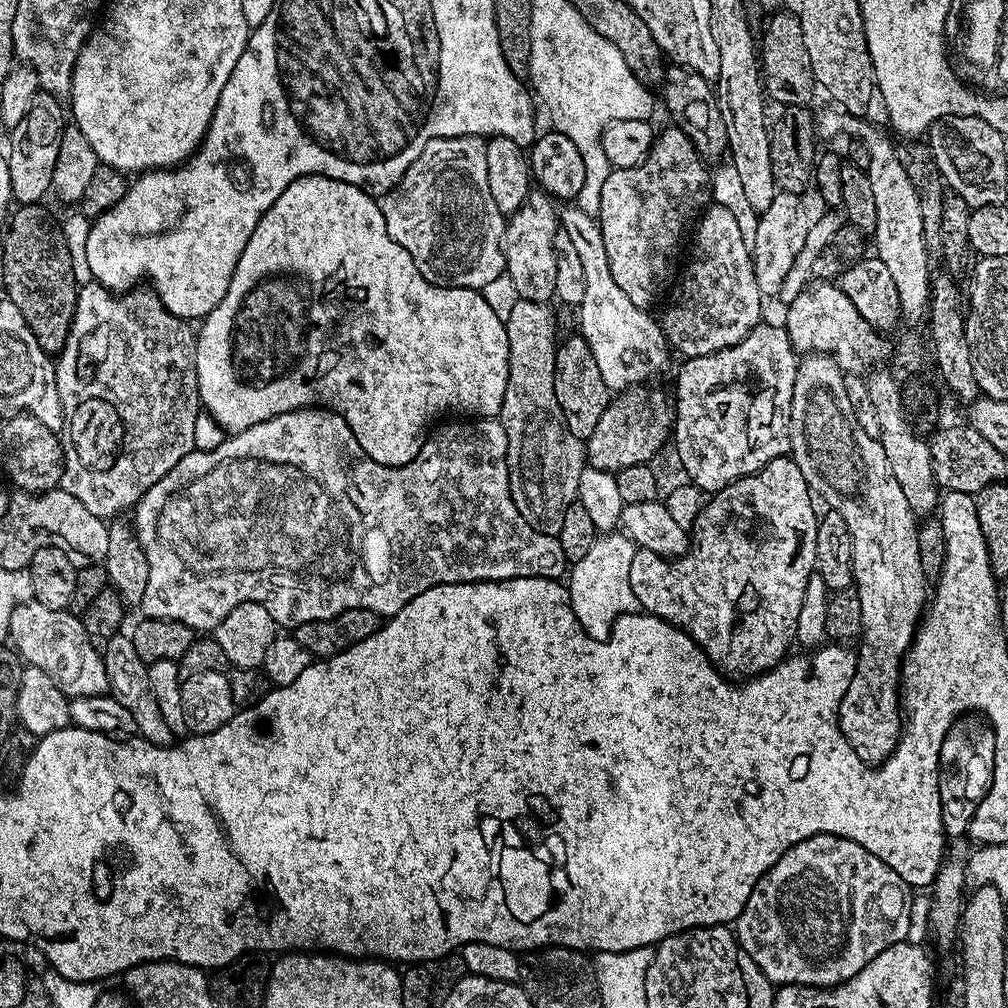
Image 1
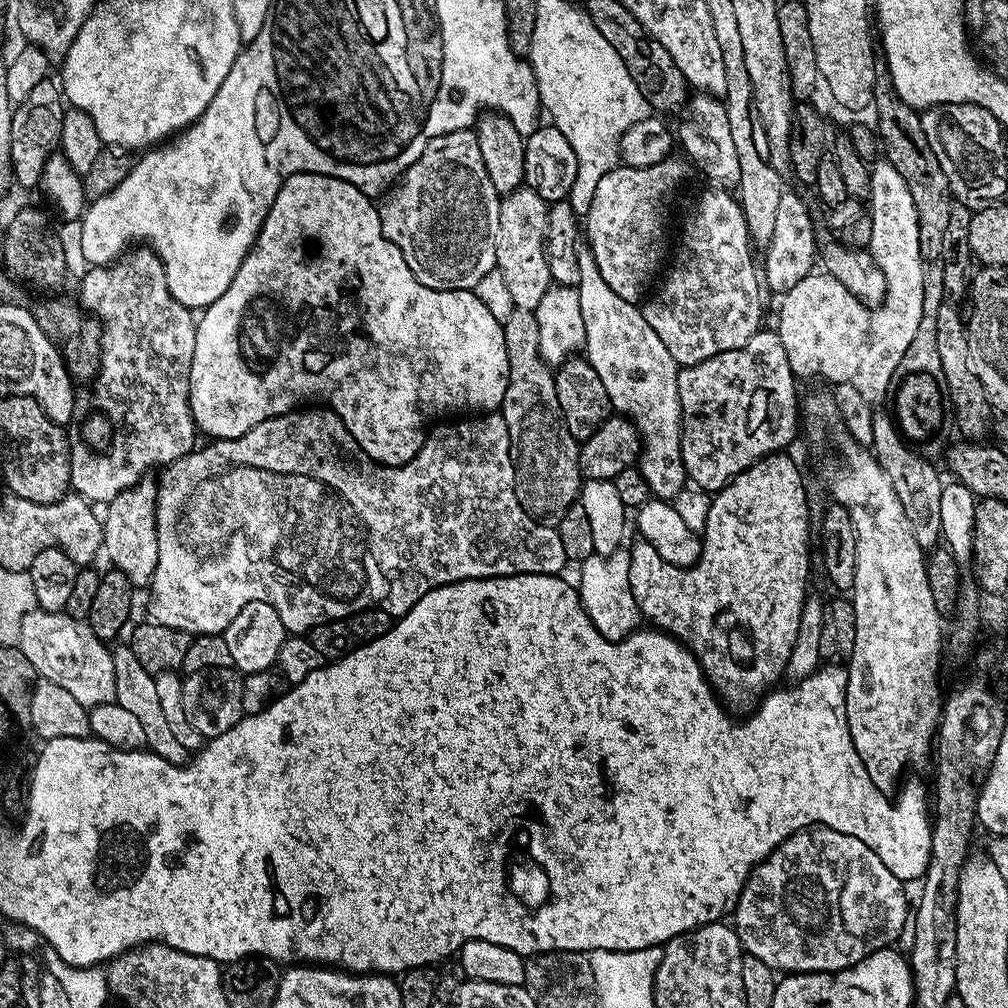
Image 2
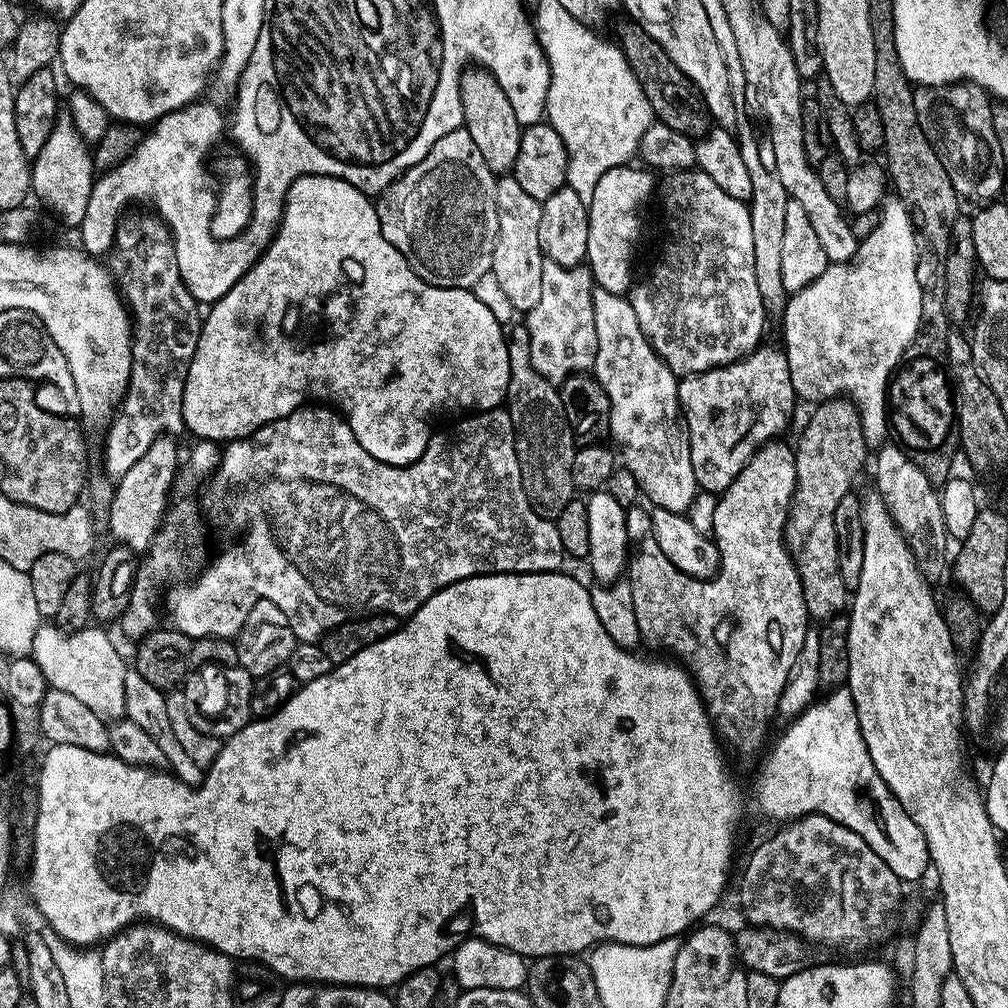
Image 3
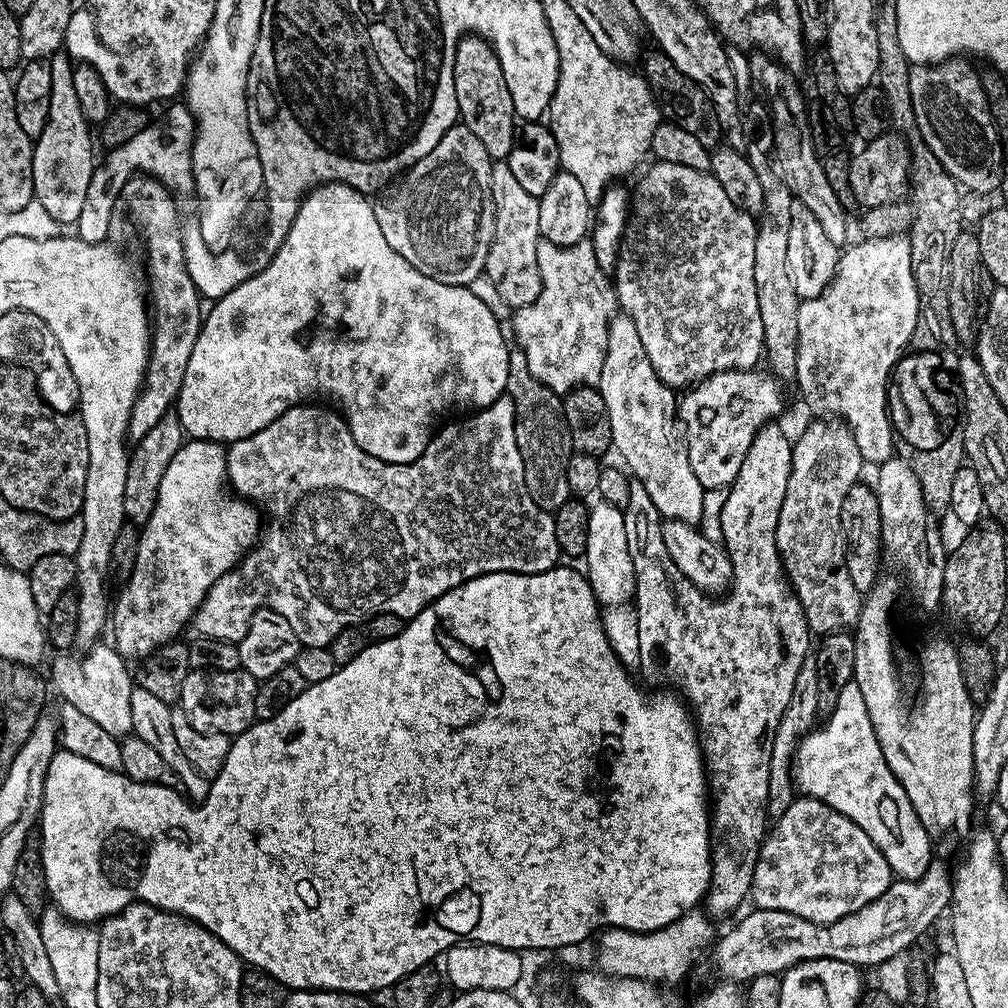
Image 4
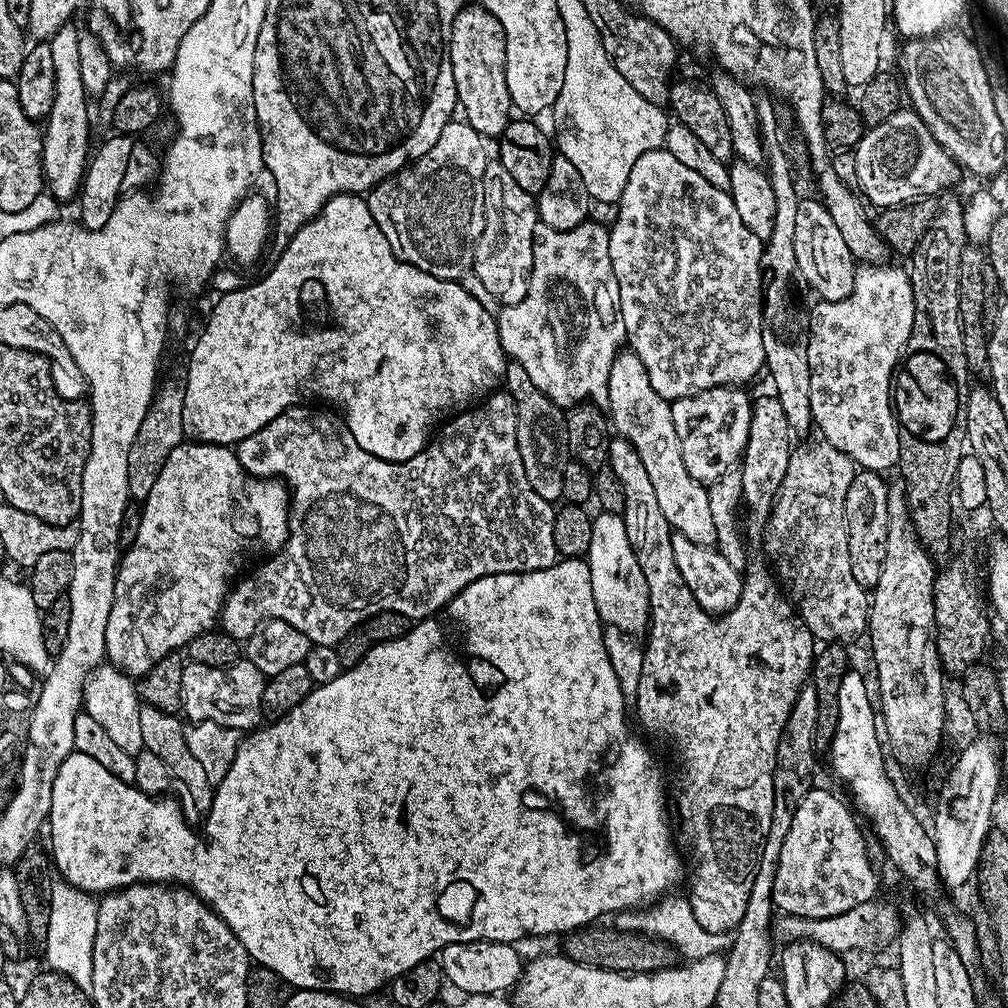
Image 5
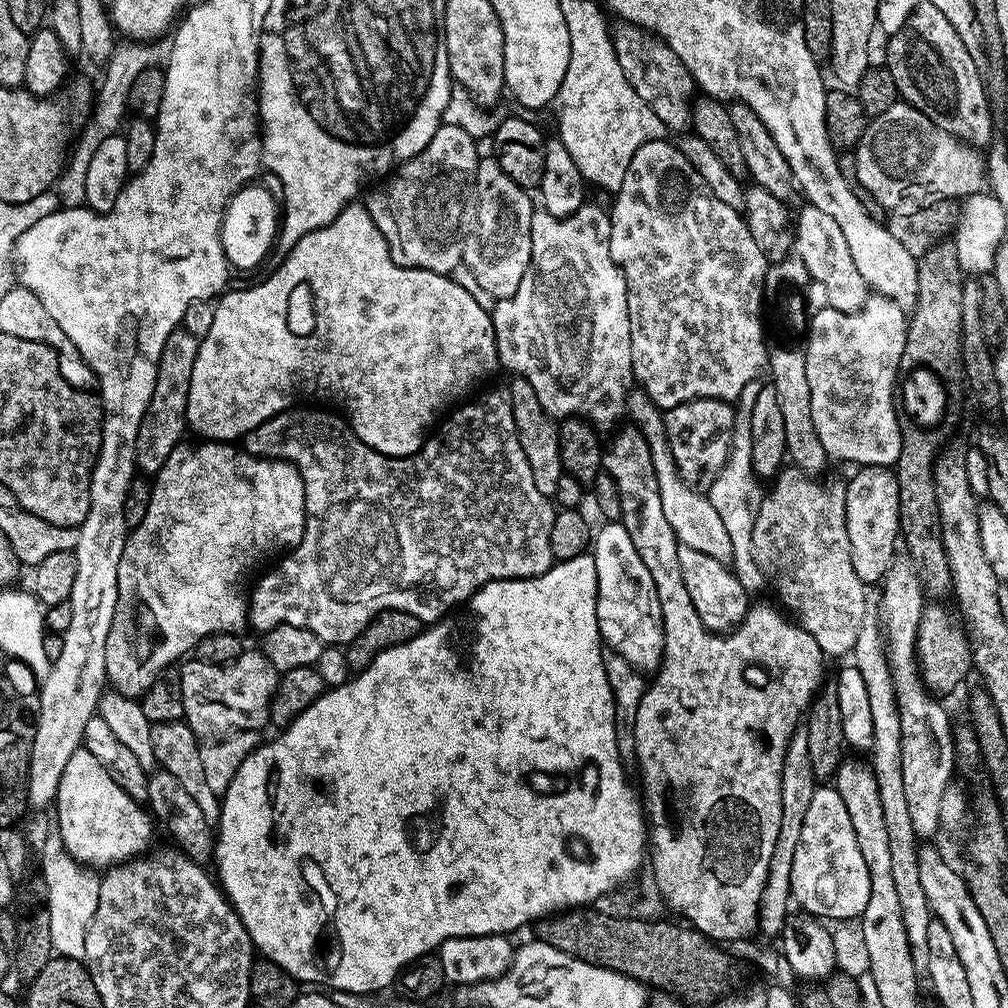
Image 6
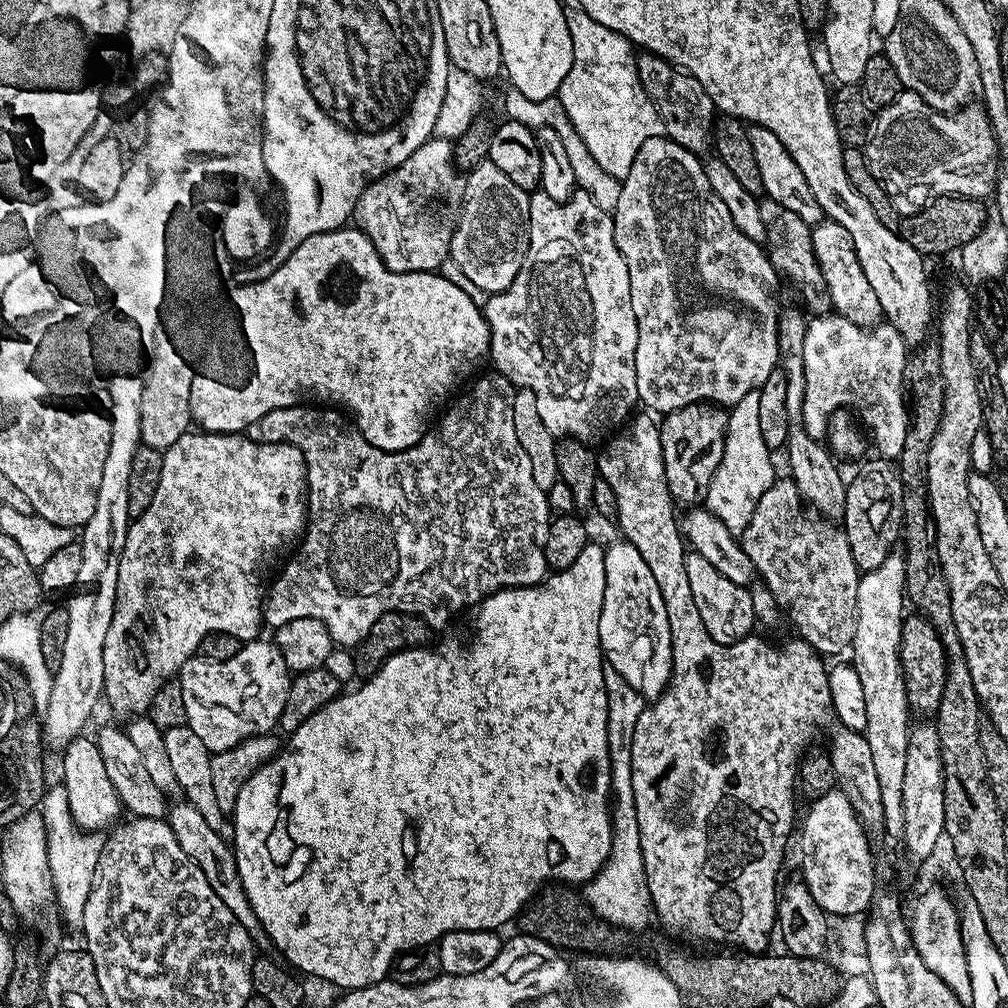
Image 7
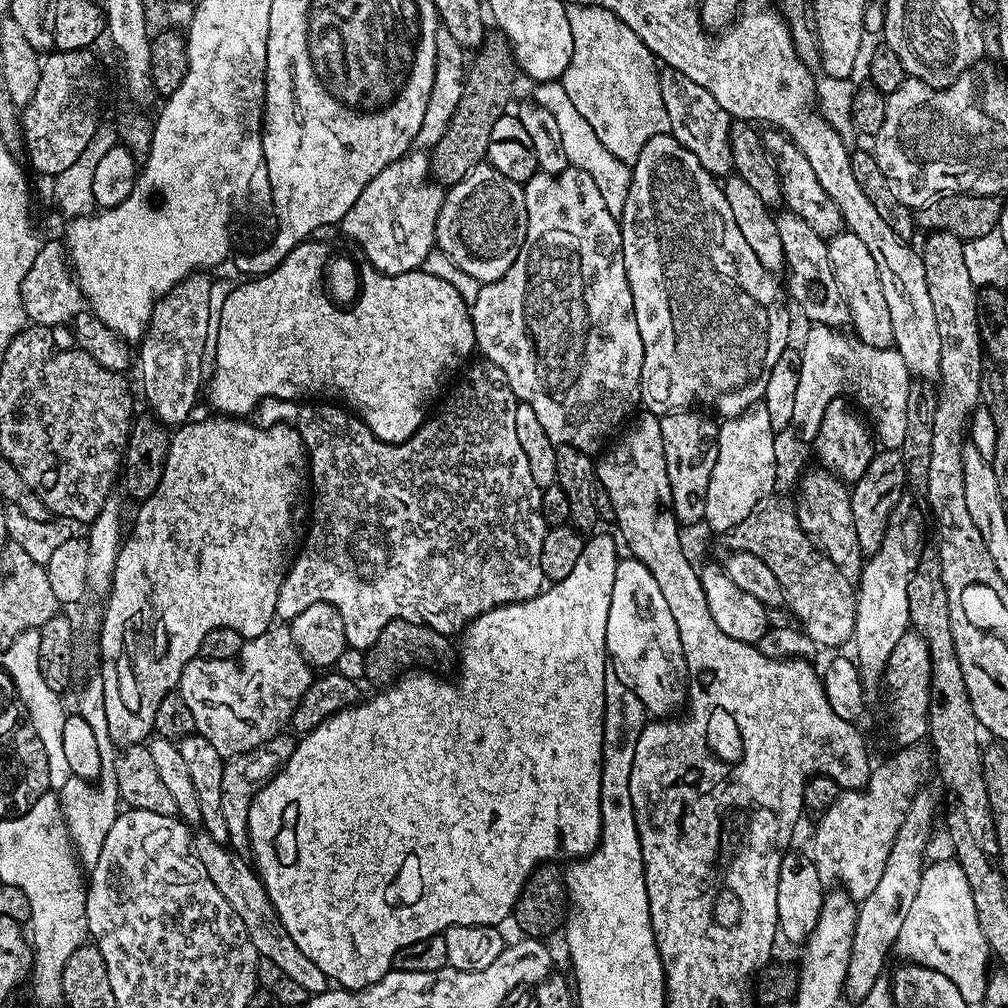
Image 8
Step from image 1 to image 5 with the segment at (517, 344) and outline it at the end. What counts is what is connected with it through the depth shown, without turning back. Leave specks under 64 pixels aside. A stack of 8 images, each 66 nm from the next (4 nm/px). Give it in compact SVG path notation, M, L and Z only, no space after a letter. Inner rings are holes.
M509 363L504 369L503 387L512 395L516 403L516 437L518 438L518 454L522 454L522 466L526 470L526 478L538 494L538 498L556 502L563 494L562 476L566 463L566 445L564 443L565 409L559 406L534 382L530 382L530 374L522 370L520 364Z

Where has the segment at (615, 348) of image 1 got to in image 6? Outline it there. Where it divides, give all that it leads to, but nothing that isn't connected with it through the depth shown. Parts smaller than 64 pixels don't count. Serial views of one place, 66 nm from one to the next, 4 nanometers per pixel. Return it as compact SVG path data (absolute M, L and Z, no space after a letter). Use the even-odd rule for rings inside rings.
M632 390L628 393L628 402L626 405L626 416L633 425L638 426L638 431L644 437L644 441L648 443L650 450L650 458L654 466L654 474L658 482L658 494L662 498L662 514L666 514L666 522L670 522L670 530L674 530L677 541L685 544L699 553L708 554L712 558L724 565L731 565L734 557L732 547L730 546L730 534L726 534L726 525L723 524L722 518L718 514L718 510L714 510L714 506L708 501L707 495L703 491L686 486L686 482L682 482L682 478L676 469L674 458L670 454L670 446L668 445L668 436L664 433L664 418L661 409L653 404L652 400L643 390Z

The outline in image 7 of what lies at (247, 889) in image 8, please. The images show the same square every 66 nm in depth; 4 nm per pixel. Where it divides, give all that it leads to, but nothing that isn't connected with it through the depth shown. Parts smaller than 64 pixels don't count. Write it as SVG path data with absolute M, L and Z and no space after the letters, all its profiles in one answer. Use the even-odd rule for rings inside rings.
M173 803L166 813L168 825L172 827L174 836L178 838L178 846L182 846L182 850L186 850L188 857L196 862L202 870L202 874L206 874L206 882L210 882L214 894L218 894L218 898L222 898L222 902L226 902L230 914L234 914L234 918L238 918L238 922L252 937L259 937L262 932L260 919L254 914L248 901L248 895L244 893L240 877L236 875L236 853L233 852L231 843L225 837L223 840L218 829L210 826L206 822L206 818L202 818L202 814L198 814L198 810L194 810L192 804L179 803Z

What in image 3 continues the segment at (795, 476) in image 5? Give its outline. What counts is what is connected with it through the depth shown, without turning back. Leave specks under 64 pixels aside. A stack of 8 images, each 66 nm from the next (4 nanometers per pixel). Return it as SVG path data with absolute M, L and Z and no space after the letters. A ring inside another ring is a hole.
M847 397L825 400L813 408L816 409L808 420L808 436L794 444L796 495L784 528L784 542L799 570L808 615L823 622L839 615L848 604L850 594L841 576L842 545L836 537L834 510L838 510L838 502L853 491L852 479L859 474L870 449L865 442L860 411Z

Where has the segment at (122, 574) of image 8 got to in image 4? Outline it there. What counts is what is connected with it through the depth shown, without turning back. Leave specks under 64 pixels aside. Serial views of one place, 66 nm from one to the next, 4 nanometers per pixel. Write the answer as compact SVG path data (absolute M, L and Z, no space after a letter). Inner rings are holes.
M185 439L184 445L170 458L170 466L166 466L166 474L162 474L162 486L158 486L158 498L154 502L154 510L150 518L140 528L140 541L136 547L136 557L134 558L134 570L128 575L127 580L123 581L120 593L115 593L114 607L110 612L110 636L111 643L117 652L129 661L136 662L141 658L150 655L154 650L158 650L164 644L177 639L181 635L180 631L184 627L193 623L196 610L206 598L206 594L218 582L220 576L227 574L230 569L236 567L253 548L257 547L258 541L262 536L262 516L258 511L257 505L233 494L230 491L228 482L228 457L225 445L214 440L194 440Z

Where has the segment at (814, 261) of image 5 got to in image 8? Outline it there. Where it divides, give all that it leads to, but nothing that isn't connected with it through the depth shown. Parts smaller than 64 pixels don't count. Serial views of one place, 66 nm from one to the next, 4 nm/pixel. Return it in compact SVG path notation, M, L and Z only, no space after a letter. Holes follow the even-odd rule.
M843 230L828 240L830 266L834 270L834 278L840 287L847 292L847 302L850 309L850 322L856 326L855 335L864 345L884 349L893 343L892 323L890 322L890 308L880 289L880 275L874 258L870 258L870 250L862 238L852 232Z

